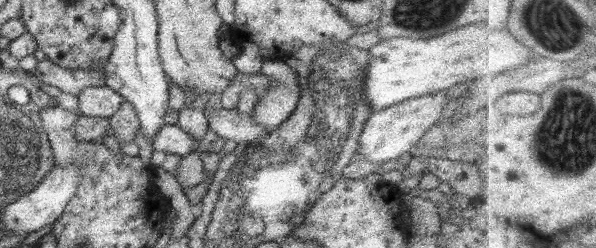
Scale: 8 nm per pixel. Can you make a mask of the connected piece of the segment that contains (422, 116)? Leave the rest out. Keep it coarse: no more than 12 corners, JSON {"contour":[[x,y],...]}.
{"contour":[[441,91],[373,113],[359,156],[386,162],[413,151],[441,118]]}

